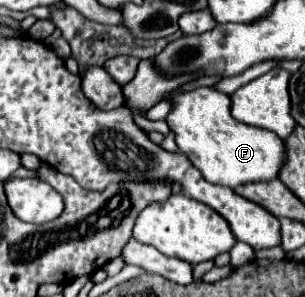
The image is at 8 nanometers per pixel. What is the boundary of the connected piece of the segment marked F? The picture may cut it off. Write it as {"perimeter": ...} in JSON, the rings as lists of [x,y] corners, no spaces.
{"perimeter":[[[200,86],[190,92],[172,94],[170,102],[172,110],[166,116],[166,124],[174,132],[178,150],[200,170],[204,180],[236,188],[248,182],[268,182],[278,178],[280,164],[284,164],[284,142],[270,130],[234,120],[228,94]]]}

